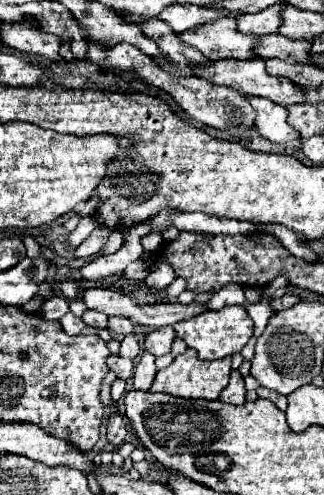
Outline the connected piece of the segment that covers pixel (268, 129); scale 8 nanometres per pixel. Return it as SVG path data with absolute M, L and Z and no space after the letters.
M245 96L245 98L257 112L255 126L263 138L267 138L271 142L289 142L289 140L299 138L297 130L293 130L287 124L285 106L277 106L275 102L269 102L269 100L257 98L257 96Z

